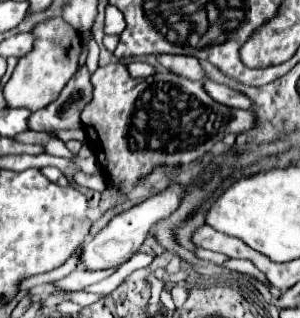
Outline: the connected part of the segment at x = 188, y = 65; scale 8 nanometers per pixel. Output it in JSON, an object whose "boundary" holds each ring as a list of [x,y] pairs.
{"boundary":[[[158,55],[158,63],[178,77],[190,81],[206,81],[206,73],[198,59],[186,55]]]}

